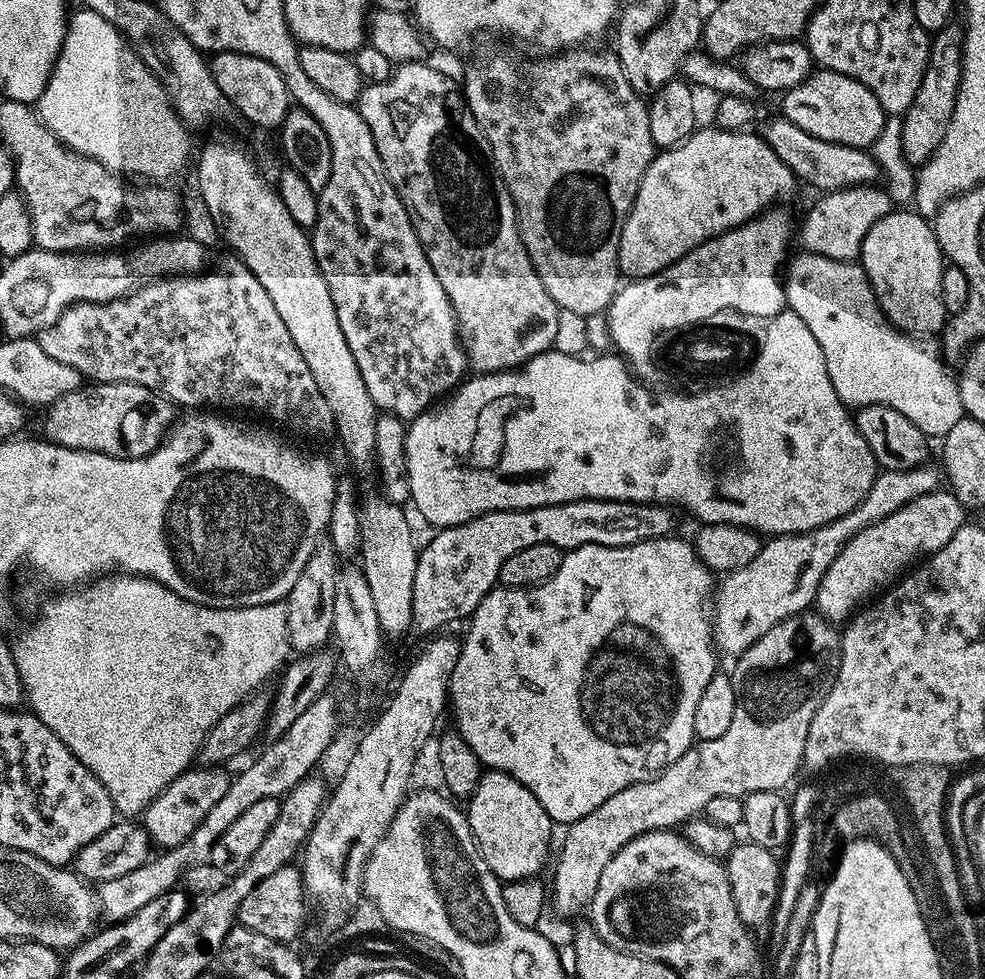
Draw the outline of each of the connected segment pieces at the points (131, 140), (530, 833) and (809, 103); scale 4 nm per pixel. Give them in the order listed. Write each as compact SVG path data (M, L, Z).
M80 6L71 13L68 33L52 65L46 90L38 101L38 115L42 123L68 148L89 156L112 172L125 177L141 176L144 182L168 182L188 164L188 128L172 108L172 101L164 93L160 80L140 61L123 34L114 30L102 14Z
M485 771L474 794L467 801L466 815L486 866L490 866L492 873L501 882L531 880L541 875L540 871L548 860L548 843L552 840L554 821L548 817L546 810L542 810L542 802L538 802L538 798L534 798L534 794L530 794L530 790L522 786L522 782L518 782L508 772Z
M813 71L807 80L783 93L782 100L782 114L786 119L806 130L806 134L814 134L814 138L822 138L826 142L868 150L884 132L886 113L878 98L874 98L872 91L862 86L862 82L846 74Z

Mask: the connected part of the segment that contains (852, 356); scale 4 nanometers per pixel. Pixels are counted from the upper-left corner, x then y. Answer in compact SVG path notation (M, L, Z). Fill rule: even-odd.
M801 251L800 256L793 255L790 263L787 265L788 280L783 281L784 299L787 307L794 314L798 314L798 318L802 318L802 322L806 322L806 326L810 330L810 334L814 334L818 346L822 346L822 358L826 358L826 370L830 374L830 382L834 382L834 390L838 394L838 398L851 406L853 409L859 410L870 406L871 404L881 404L882 406L890 406L894 410L898 410L898 414L906 414L906 418L910 418L910 422L914 422L914 426L918 426L918 430L922 430L925 436L929 438L942 438L946 434L950 434L952 427L966 414L962 406L962 394L960 393L960 385L957 377L948 373L949 365L946 363L945 357L939 351L936 352L932 348L927 348L927 343L921 342L915 335L902 332L895 328L889 320L884 316L884 312L880 308L879 302L876 300L874 290L868 281L868 275L864 273L863 267L859 263L849 262L847 260L835 260L834 258L826 258L819 256L813 252Z

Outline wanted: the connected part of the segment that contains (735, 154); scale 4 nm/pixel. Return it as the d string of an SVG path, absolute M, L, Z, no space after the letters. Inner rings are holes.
M715 126L697 127L678 146L657 151L653 156L622 230L618 250L621 273L628 278L658 274L690 254L690 250L739 224L755 220L777 202L784 202L780 200L786 199L796 187L798 181L790 166L786 166L786 162L782 162L782 158L778 158L778 154L774 154L770 145L755 131L731 132Z

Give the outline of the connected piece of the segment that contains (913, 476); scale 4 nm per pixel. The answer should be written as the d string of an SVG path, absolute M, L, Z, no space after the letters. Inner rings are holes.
M925 462L918 468L911 468L902 472L881 471L870 486L868 496L858 506L854 506L854 510L850 510L850 514L809 532L771 537L761 547L758 558L754 558L754 562L750 562L750 566L742 566L742 570L729 572L721 579L724 580L721 584L719 581L714 592L714 611L712 614L712 638L715 647L723 655L725 652L729 658L741 656L749 646L758 642L758 638L762 638L762 634L766 634L766 630L778 626L786 618L809 611L815 605L818 586L822 582L826 570L830 570L830 562L834 562L834 558L838 558L838 554L846 546L846 542L850 538L854 538L854 534L858 534L866 526L894 514L894 510L906 506L908 502L914 502L914 498L922 498L922 494L937 491L942 484L942 472L937 465L936 468L932 462Z

